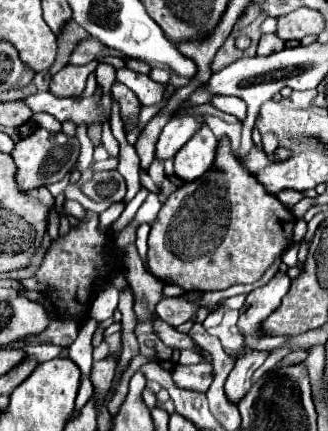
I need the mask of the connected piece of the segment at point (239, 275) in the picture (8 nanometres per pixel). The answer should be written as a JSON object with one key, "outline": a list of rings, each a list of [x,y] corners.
{"outline":[[[225,137],[225,139],[219,141],[213,167],[201,179],[197,179],[193,183],[185,183],[175,193],[171,193],[171,197],[163,203],[157,219],[151,223],[149,253],[147,253],[147,257],[149,257],[149,271],[153,275],[157,275],[163,283],[177,283],[177,285],[181,285],[187,291],[195,289],[195,291],[201,291],[201,293],[205,293],[205,291],[221,291],[221,289],[227,289],[227,287],[237,285],[237,283],[257,283],[265,275],[265,271],[269,267],[273,267],[281,259],[281,255],[287,251],[287,247],[293,243],[293,229],[295,229],[295,215],[291,213],[291,209],[287,209],[275,195],[269,195],[269,191],[265,191],[265,187],[261,187],[261,183],[257,183],[257,179],[253,179],[253,173],[247,171],[243,167],[243,163],[235,157],[235,153],[231,151],[231,143]]]}

